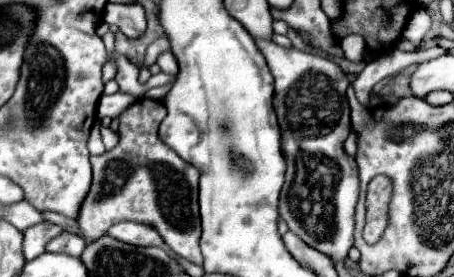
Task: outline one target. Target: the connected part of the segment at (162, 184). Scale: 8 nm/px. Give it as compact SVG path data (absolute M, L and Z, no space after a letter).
M137 98L137 102L119 116L119 144L101 156L91 156L93 184L79 216L83 218L83 234L95 240L101 238L109 226L133 220L155 228L165 244L181 258L203 260L199 250L201 222L197 206L199 170L183 162L183 158L157 136L157 128L165 114L163 102Z

